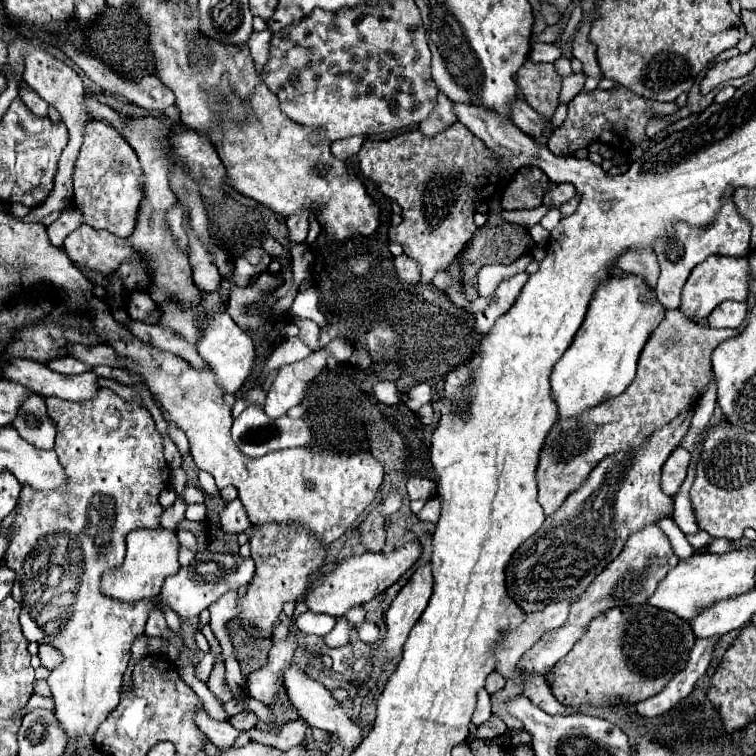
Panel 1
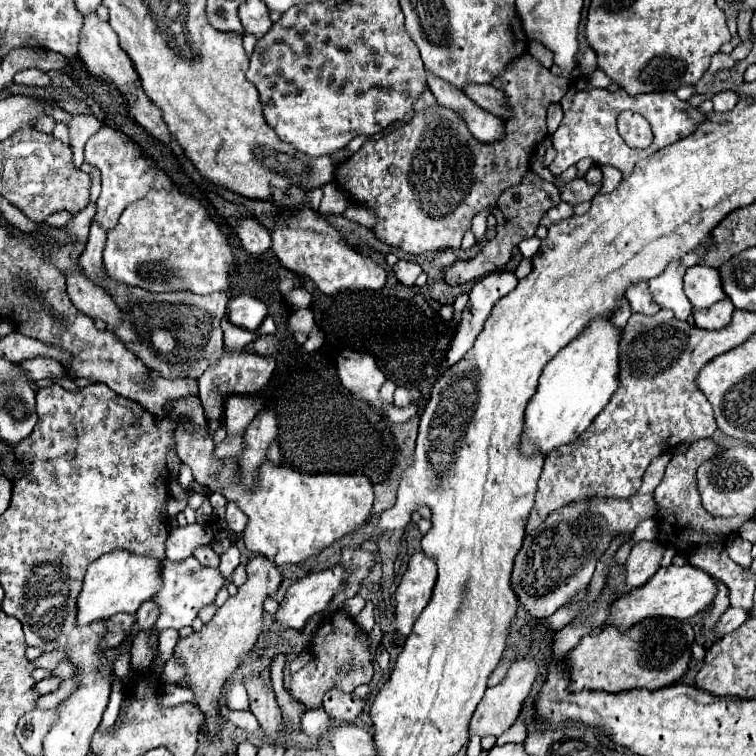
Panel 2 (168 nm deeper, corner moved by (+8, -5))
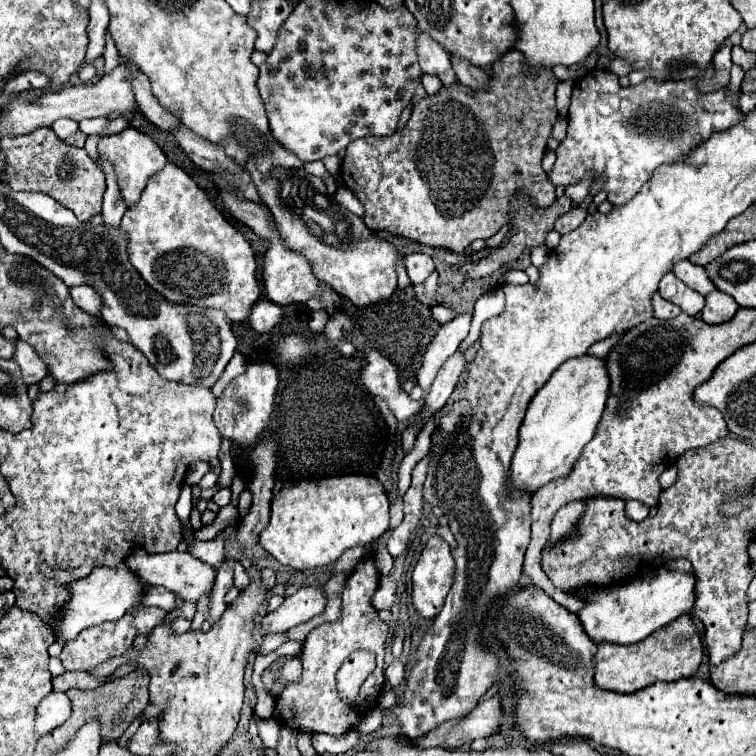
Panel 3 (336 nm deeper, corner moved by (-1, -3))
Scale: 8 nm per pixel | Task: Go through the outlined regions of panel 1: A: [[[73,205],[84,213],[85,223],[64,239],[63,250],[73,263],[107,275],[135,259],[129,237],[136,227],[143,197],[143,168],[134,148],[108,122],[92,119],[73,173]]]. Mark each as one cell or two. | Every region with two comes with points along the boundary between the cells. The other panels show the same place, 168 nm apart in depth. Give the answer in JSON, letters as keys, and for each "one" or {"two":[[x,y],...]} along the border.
{"A":{"two":[[84,223],[88,223],[96,229],[106,229],[115,235],[128,239]]}}

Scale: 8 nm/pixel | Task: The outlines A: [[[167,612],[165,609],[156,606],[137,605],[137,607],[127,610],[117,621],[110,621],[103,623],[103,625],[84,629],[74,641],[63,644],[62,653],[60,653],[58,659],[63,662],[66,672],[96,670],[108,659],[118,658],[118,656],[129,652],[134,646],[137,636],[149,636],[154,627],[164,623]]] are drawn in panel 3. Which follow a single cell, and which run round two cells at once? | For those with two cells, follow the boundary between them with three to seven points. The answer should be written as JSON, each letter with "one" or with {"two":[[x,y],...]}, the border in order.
{"A":"one"}

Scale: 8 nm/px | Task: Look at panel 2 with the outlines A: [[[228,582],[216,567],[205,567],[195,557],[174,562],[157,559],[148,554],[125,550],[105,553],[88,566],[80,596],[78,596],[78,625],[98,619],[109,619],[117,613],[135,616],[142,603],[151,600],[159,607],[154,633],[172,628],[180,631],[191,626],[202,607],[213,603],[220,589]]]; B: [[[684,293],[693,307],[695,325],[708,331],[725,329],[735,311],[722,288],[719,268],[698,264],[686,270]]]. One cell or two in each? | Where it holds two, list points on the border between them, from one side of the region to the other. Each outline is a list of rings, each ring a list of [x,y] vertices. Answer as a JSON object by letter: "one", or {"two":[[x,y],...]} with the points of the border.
{"A":{"two":[[162,560],[162,585],[151,599]]},"B":{"two":[[726,298],[714,302],[707,308],[693,310]]}}

